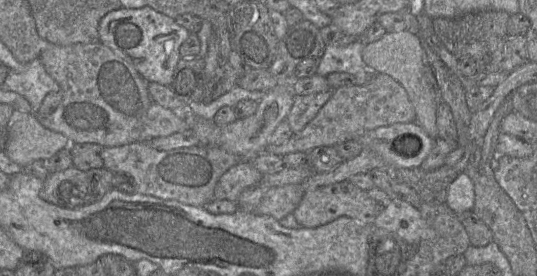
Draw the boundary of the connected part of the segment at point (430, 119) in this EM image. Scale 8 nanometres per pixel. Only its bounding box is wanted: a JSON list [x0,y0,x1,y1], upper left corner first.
[362,30,441,140]

